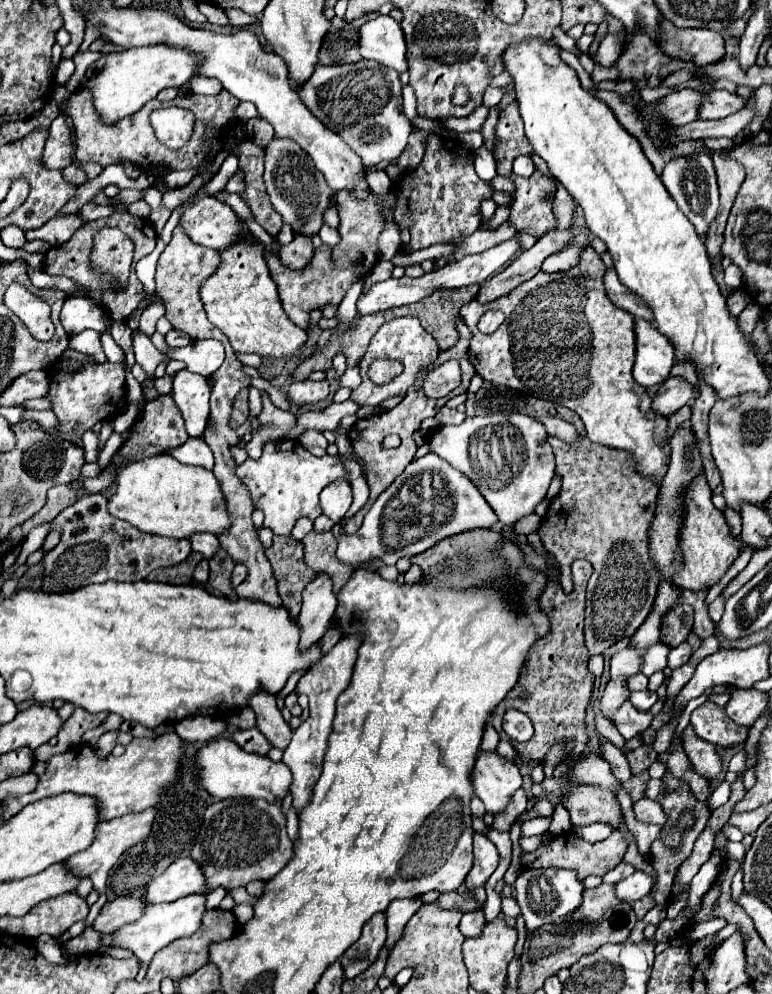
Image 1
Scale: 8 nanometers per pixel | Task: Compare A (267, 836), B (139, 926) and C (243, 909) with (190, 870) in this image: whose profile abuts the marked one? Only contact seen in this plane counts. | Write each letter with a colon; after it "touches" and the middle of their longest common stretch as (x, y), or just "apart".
A: touches (201, 871)
B: touches (174, 900)
C: apart

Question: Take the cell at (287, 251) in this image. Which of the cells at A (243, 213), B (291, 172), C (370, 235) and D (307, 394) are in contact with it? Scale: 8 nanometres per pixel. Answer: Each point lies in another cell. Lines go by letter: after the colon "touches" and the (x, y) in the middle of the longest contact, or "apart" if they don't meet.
A: apart
B: touches (302, 234)
C: touches (293, 268)
D: apart

